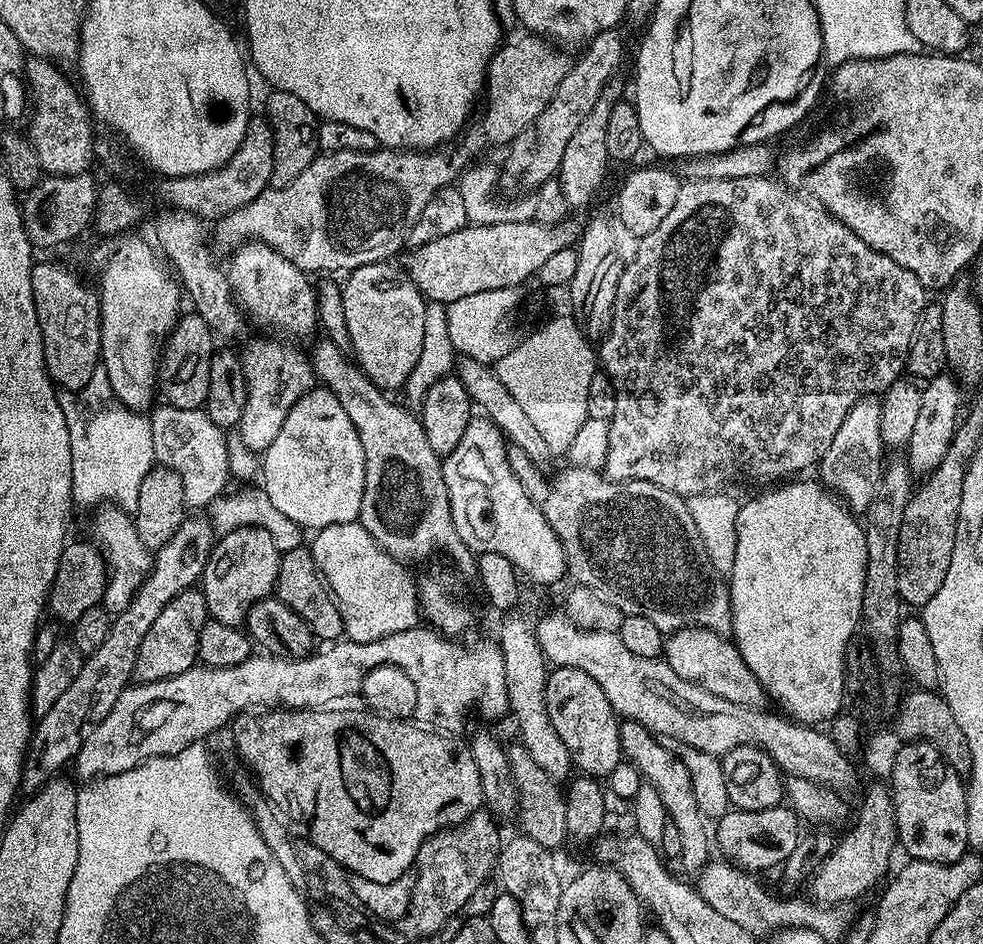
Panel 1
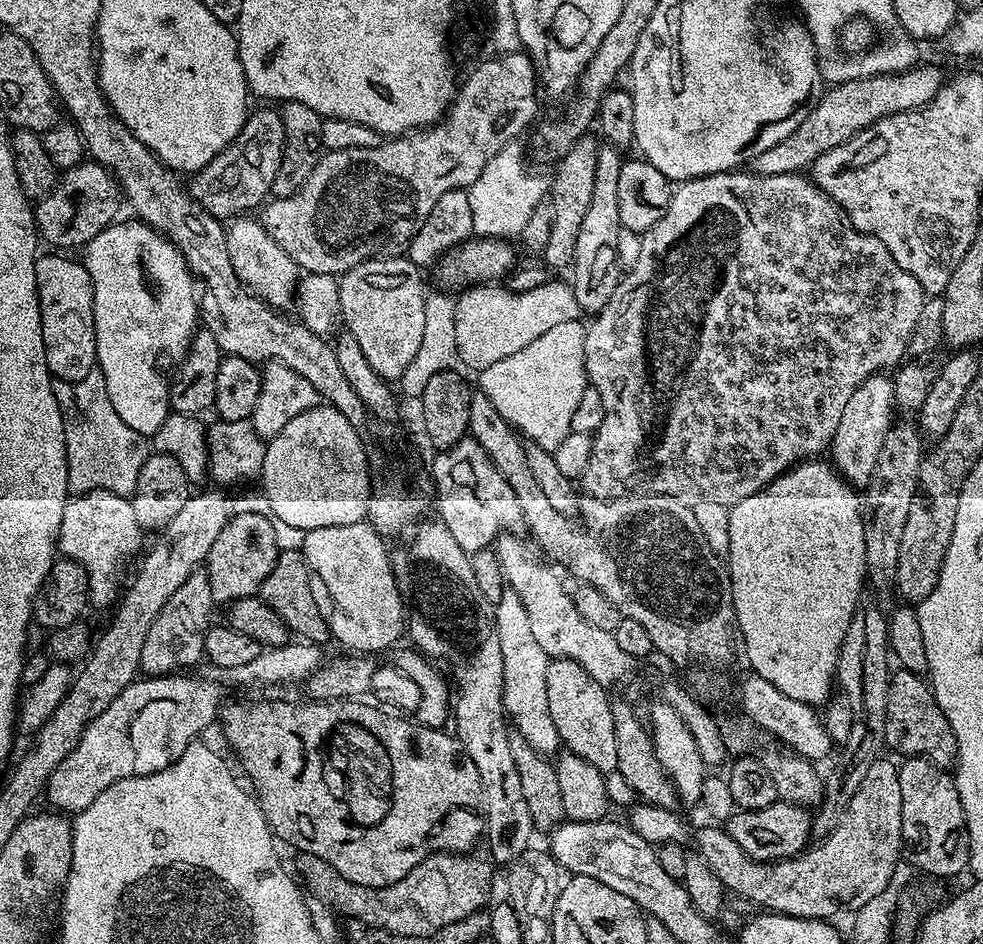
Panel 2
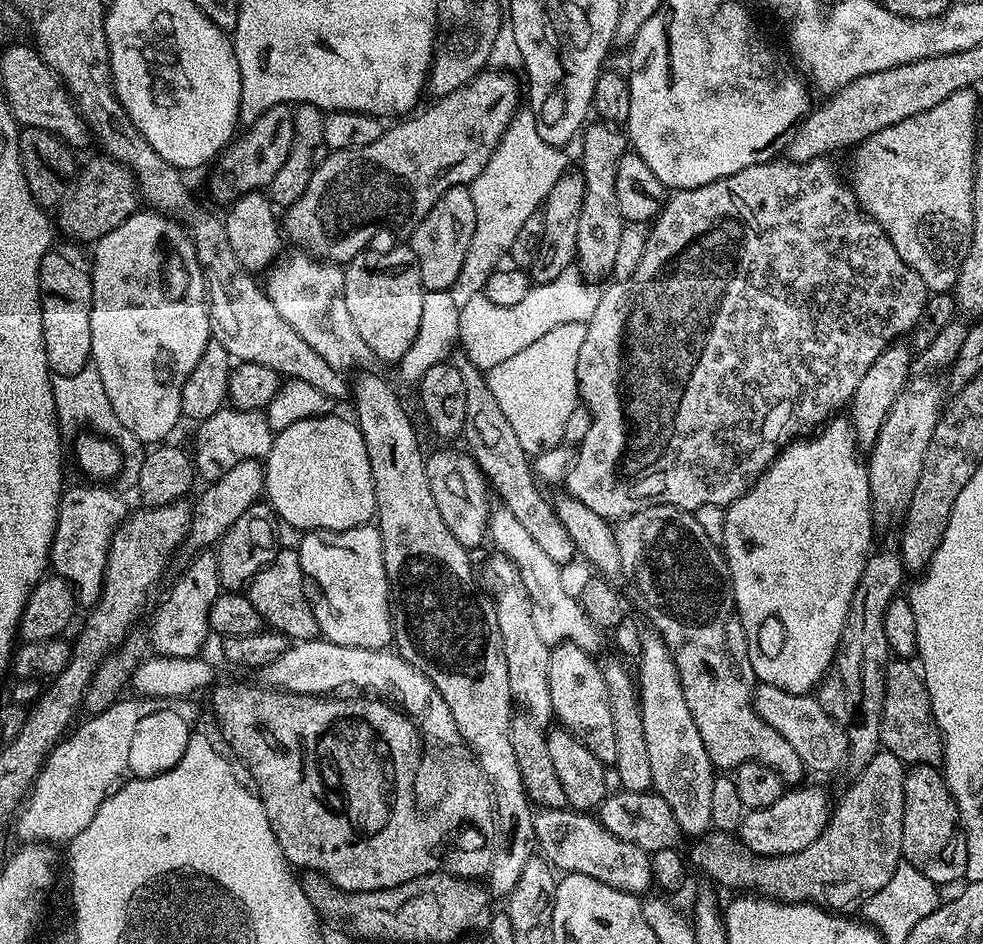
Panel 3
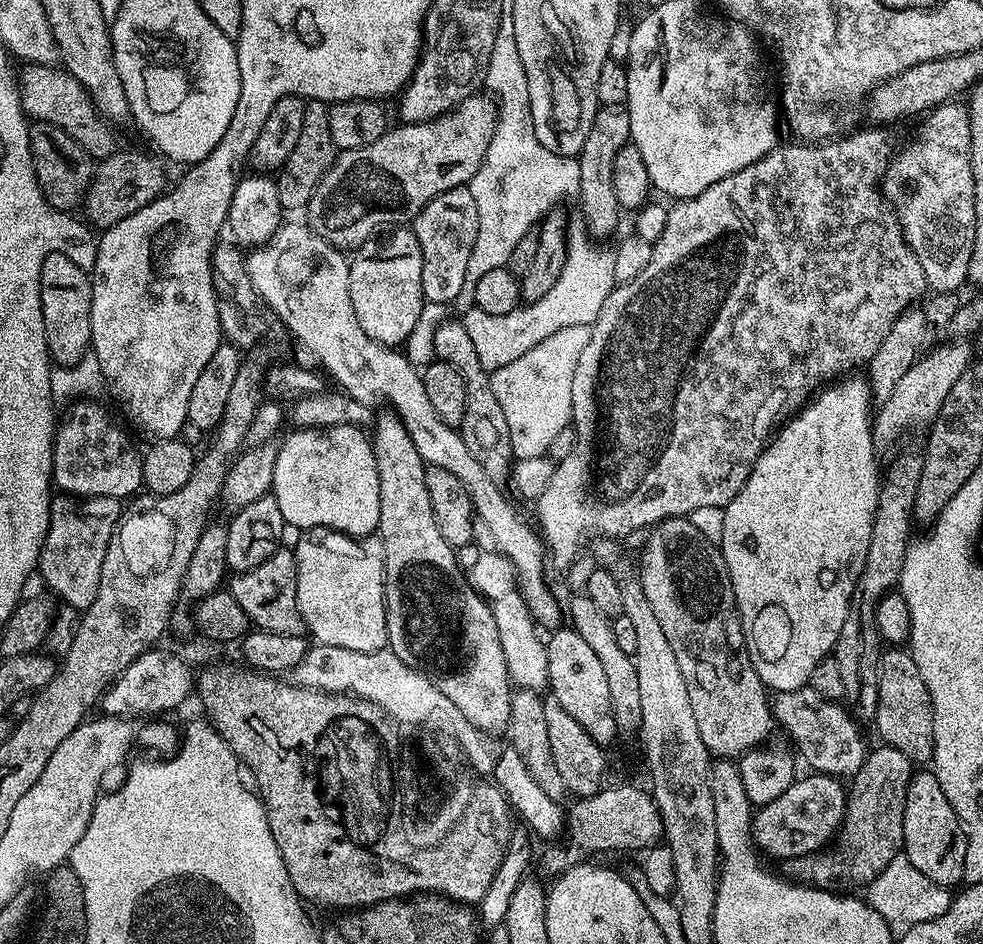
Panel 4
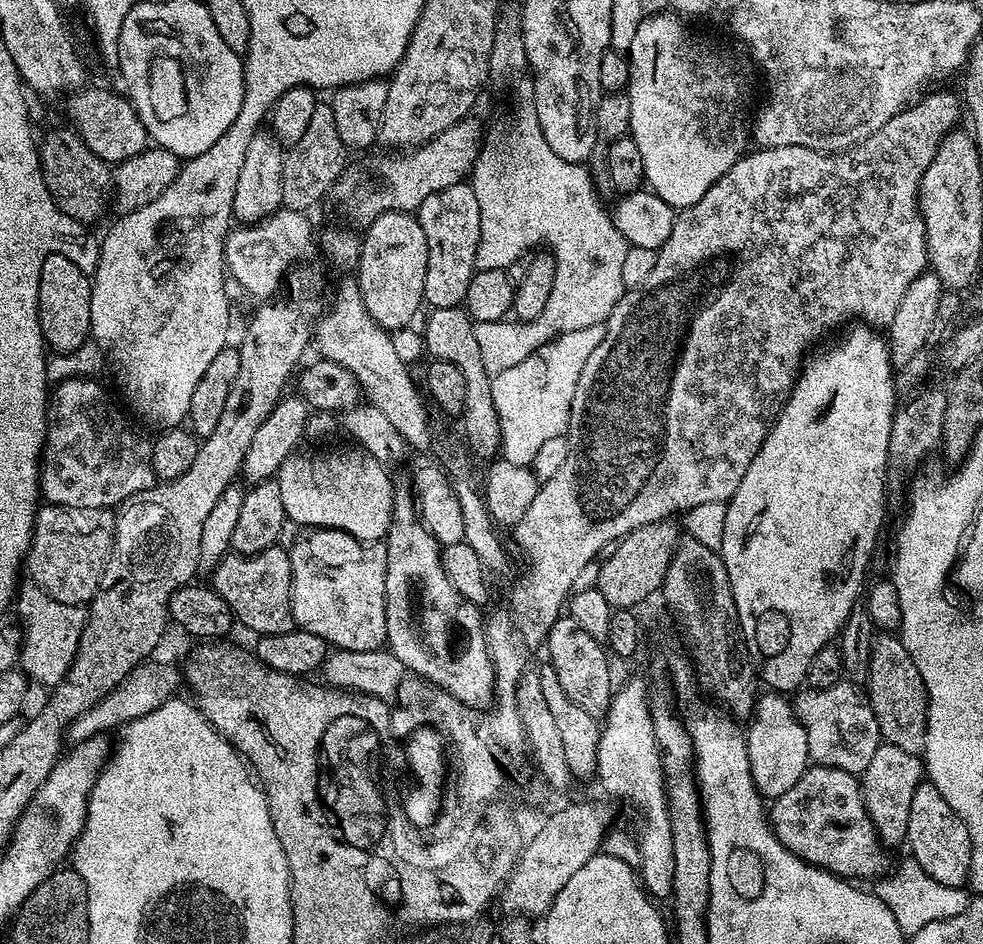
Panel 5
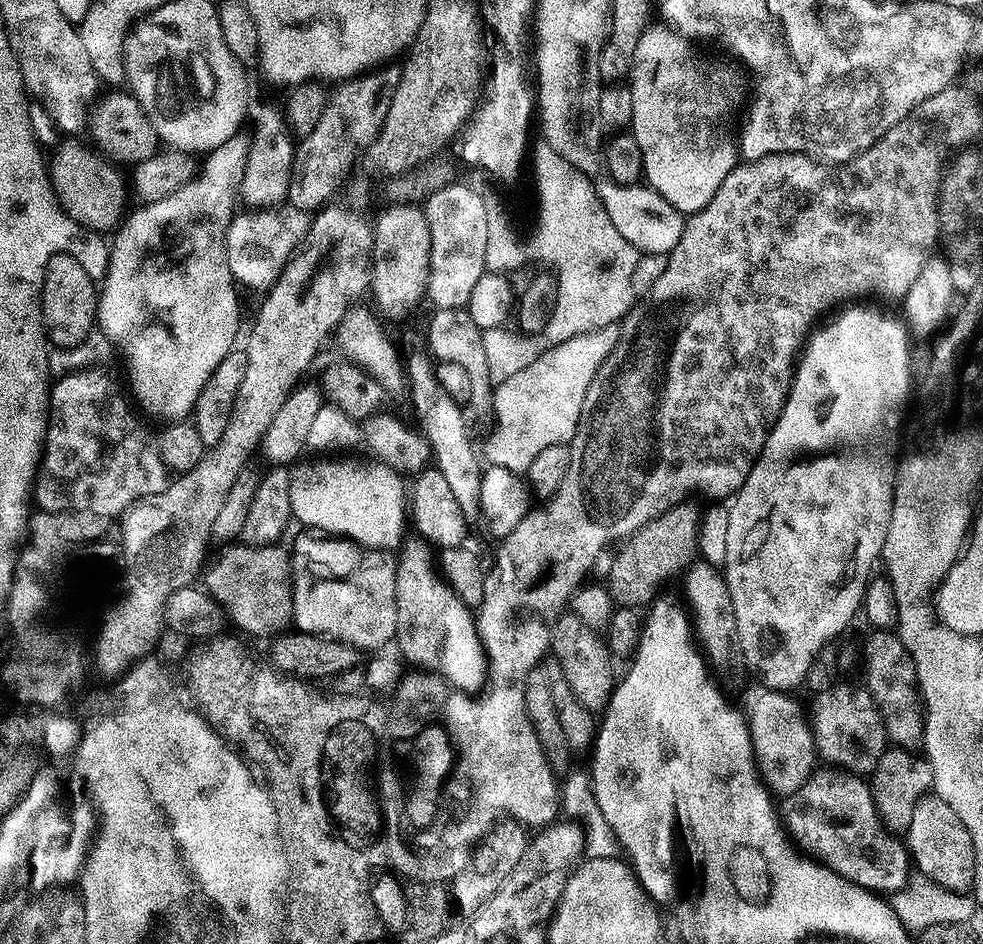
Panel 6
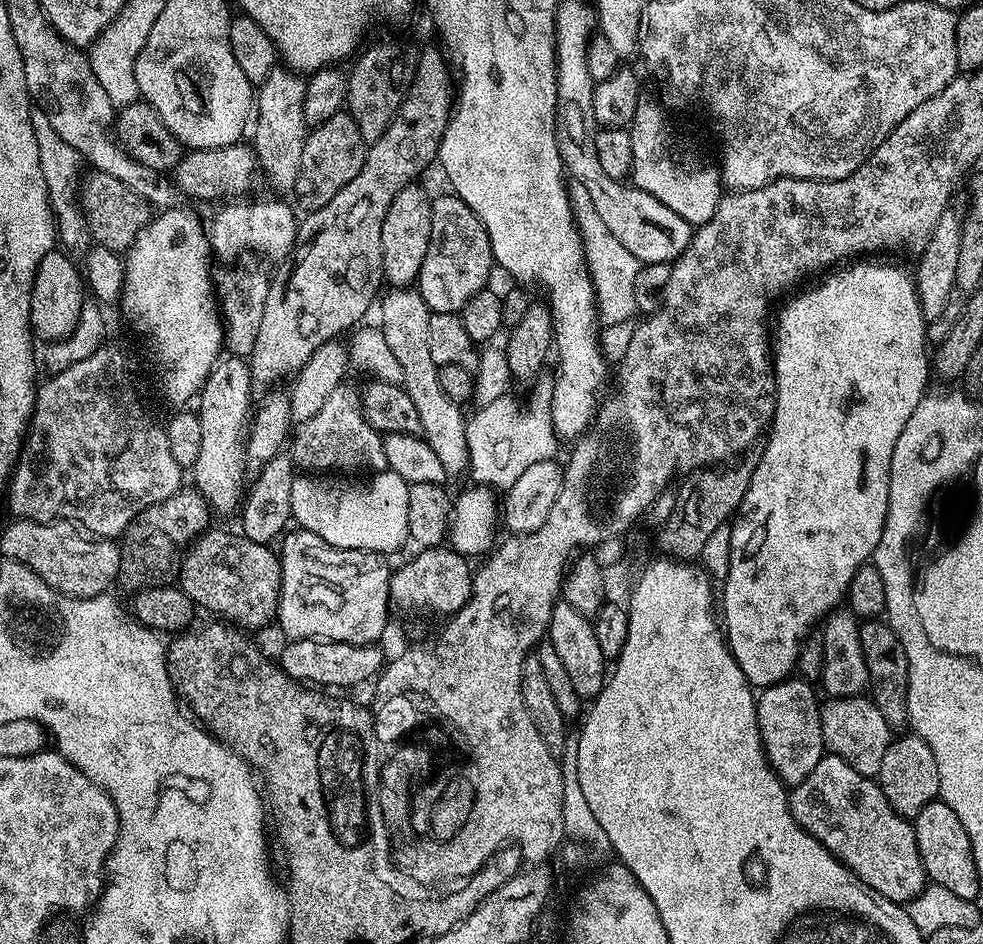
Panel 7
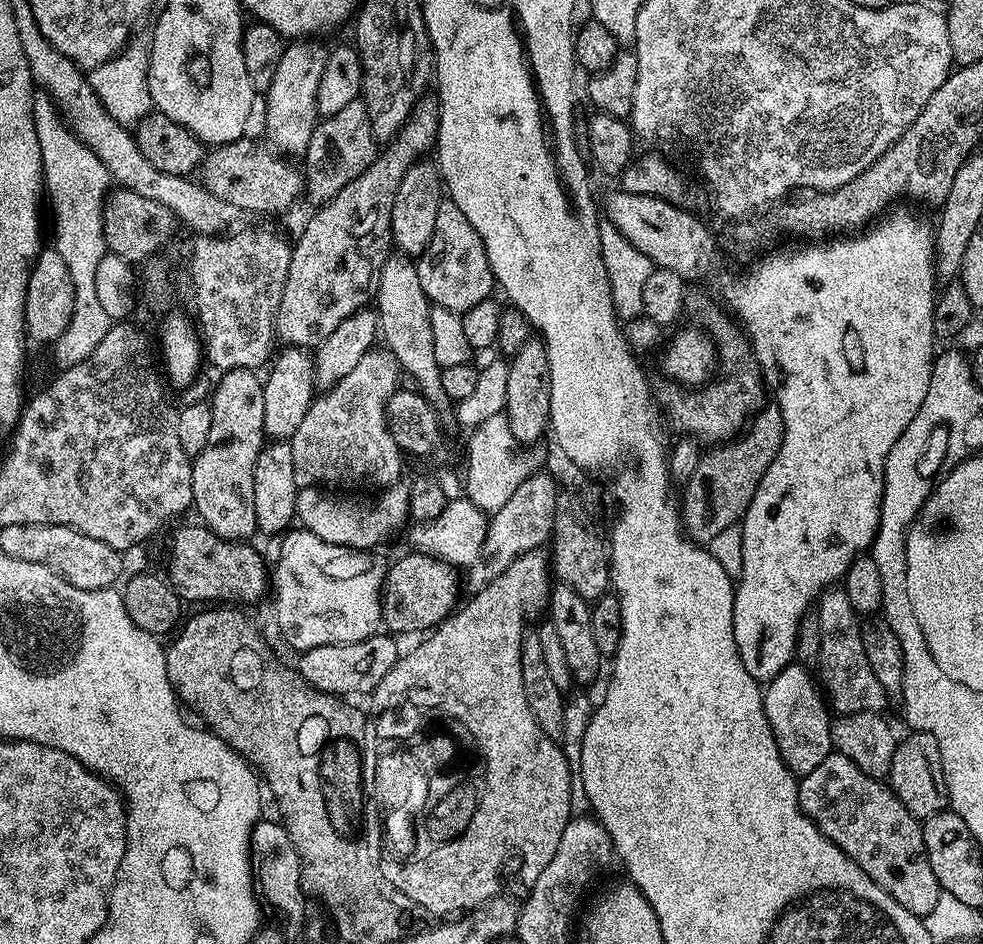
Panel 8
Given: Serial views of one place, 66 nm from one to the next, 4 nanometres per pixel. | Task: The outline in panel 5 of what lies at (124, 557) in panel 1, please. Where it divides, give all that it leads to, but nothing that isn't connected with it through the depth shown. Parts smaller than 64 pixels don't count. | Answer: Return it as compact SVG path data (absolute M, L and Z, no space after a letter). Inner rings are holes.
M41 503L36 510L36 527L32 529L32 545L26 557L26 572L30 580L58 602L87 605L96 597L108 555L112 553L116 517L117 513L110 508L71 508Z

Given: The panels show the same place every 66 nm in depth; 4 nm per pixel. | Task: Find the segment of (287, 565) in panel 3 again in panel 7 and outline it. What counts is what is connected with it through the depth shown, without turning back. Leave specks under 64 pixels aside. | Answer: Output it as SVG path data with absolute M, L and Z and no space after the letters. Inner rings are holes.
M214 528L201 532L188 545L180 561L178 586L197 609L217 612L217 617L241 629L264 628L271 620L273 623L280 610L279 555L267 544Z

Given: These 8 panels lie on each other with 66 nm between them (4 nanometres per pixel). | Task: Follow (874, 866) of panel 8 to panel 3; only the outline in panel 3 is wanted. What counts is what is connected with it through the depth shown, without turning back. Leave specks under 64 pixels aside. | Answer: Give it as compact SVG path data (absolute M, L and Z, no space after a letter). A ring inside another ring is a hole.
M796 786L785 791L777 800L770 802L770 806L745 811L738 825L739 840L757 856L785 856L798 850L806 850L806 846L810 846L810 842L814 842L814 838L818 838L818 834L822 834L822 830L828 825L830 803L828 804L828 796L822 789L804 787Z

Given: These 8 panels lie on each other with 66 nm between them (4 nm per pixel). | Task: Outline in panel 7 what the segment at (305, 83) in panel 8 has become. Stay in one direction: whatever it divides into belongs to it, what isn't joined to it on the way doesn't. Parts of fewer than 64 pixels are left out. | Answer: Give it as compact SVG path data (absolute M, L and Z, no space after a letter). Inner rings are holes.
M277 66L266 74L263 84L259 85L254 96L254 128L256 133L250 139L258 161L259 171L268 179L268 184L278 191L295 189L298 178L298 166L302 166L302 146L306 146L306 138L310 125L304 117L304 85L305 77L293 72L287 66Z

